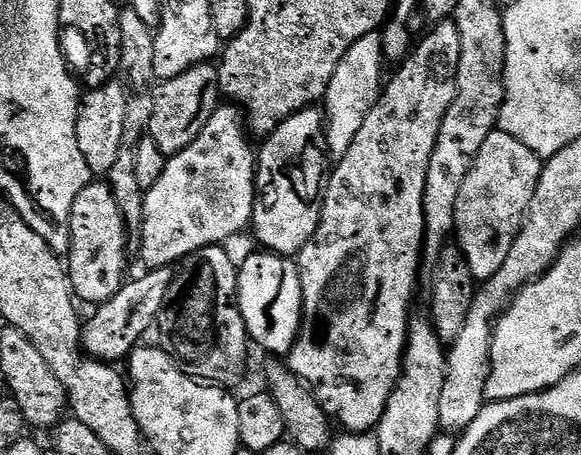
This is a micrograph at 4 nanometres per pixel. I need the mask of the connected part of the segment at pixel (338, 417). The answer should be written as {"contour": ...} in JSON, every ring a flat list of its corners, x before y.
{"contour":[[452,20,436,23,433,31,412,47,411,53,400,63,401,66,384,83,375,108,363,120,363,128,355,132,355,144,347,148,347,156,343,156,332,167,327,178,327,185,321,200,321,219,319,228,315,228,315,236,307,240,300,254,296,255,297,268,301,272,301,283,305,289,305,312,301,324,301,332,297,335,293,349,287,355,287,365,305,381,313,391,321,407,329,414,330,419,338,427,354,434,376,431,381,423,383,412,387,408,387,400,397,386,401,375,401,362,405,358,405,341,409,339,409,320,413,306,413,293,417,290,417,273,423,270,423,251,425,248,425,221,423,220,423,188,427,188,427,164,431,164,431,152,435,152,435,140,439,140,439,128,443,128,443,116,447,116,447,108,457,95,457,73,459,72,459,56,461,44,457,25]]}

